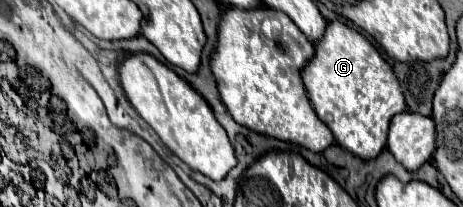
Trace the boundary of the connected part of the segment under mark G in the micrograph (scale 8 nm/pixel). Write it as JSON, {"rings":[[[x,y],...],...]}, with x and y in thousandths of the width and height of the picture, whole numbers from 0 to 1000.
{"rings":[[[715,101],[698,188],[680,208],[680,266],[654,333],[654,401],[667,440],[667,478],[685,565],[719,633],[728,700],[780,768],[806,768],[827,729],[836,691],[836,585],[844,585],[849,556],[879,536],[875,469],[840,304],[775,150],[737,101]]]}

